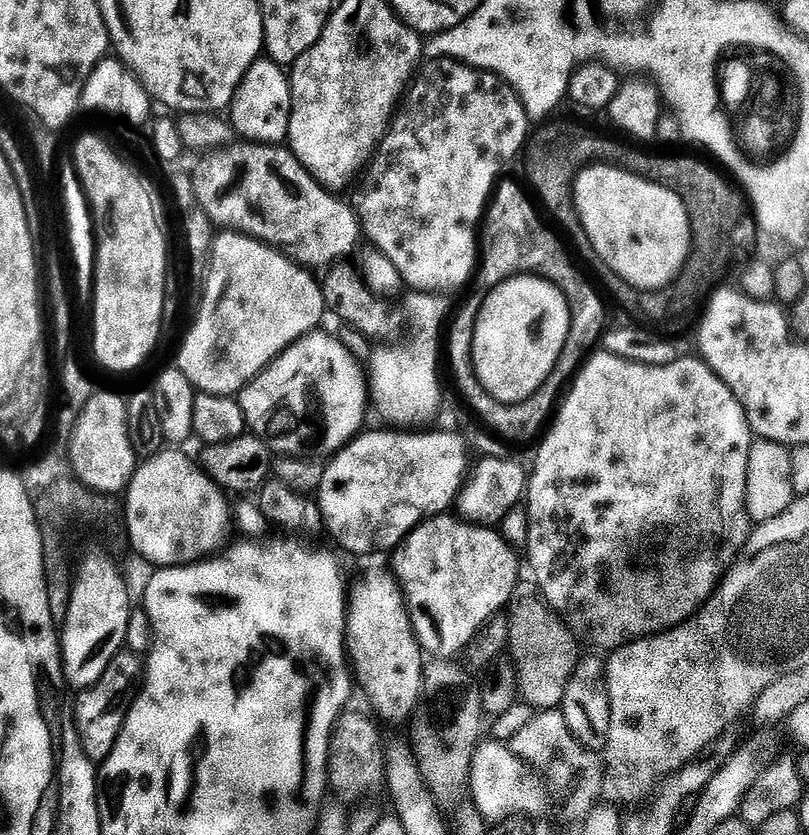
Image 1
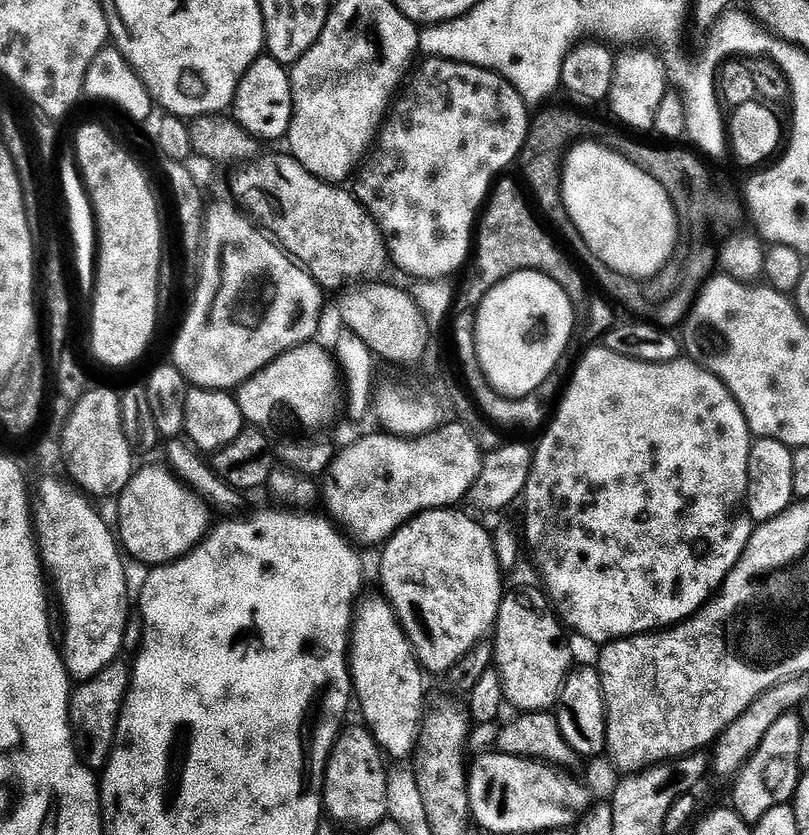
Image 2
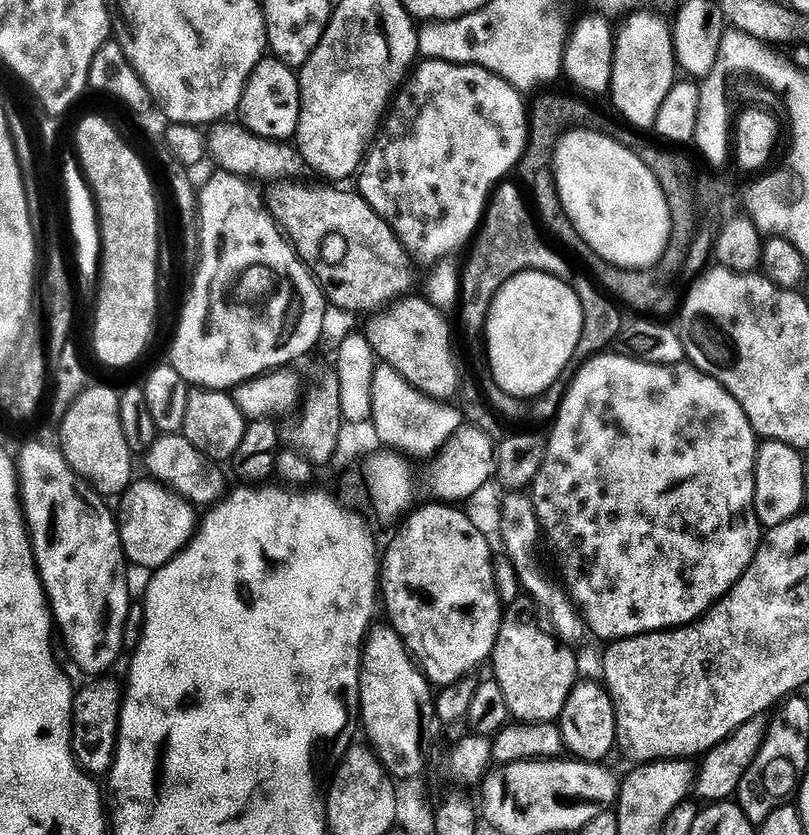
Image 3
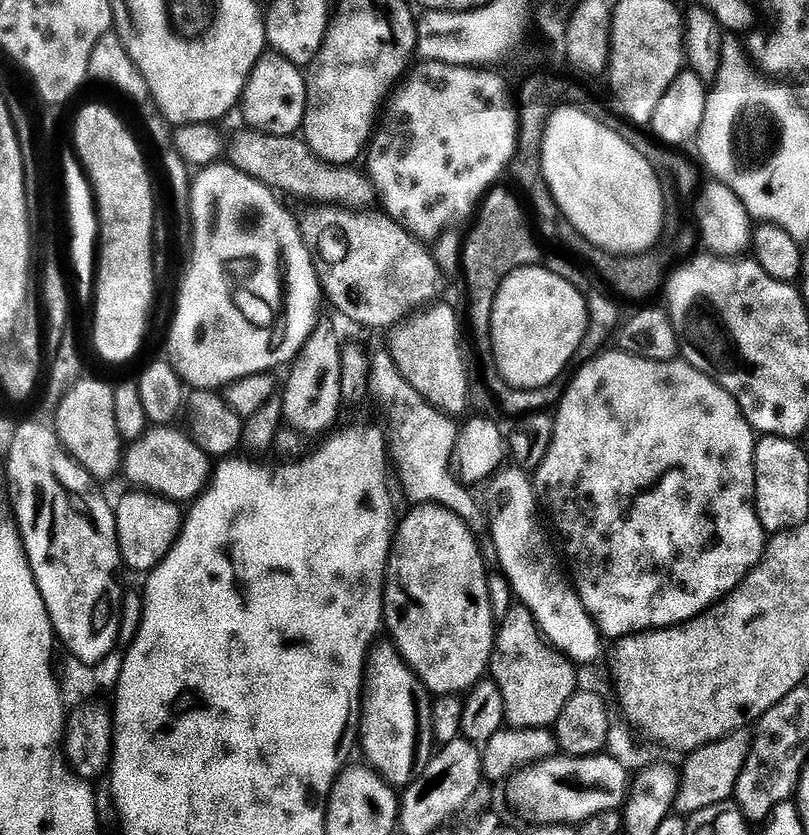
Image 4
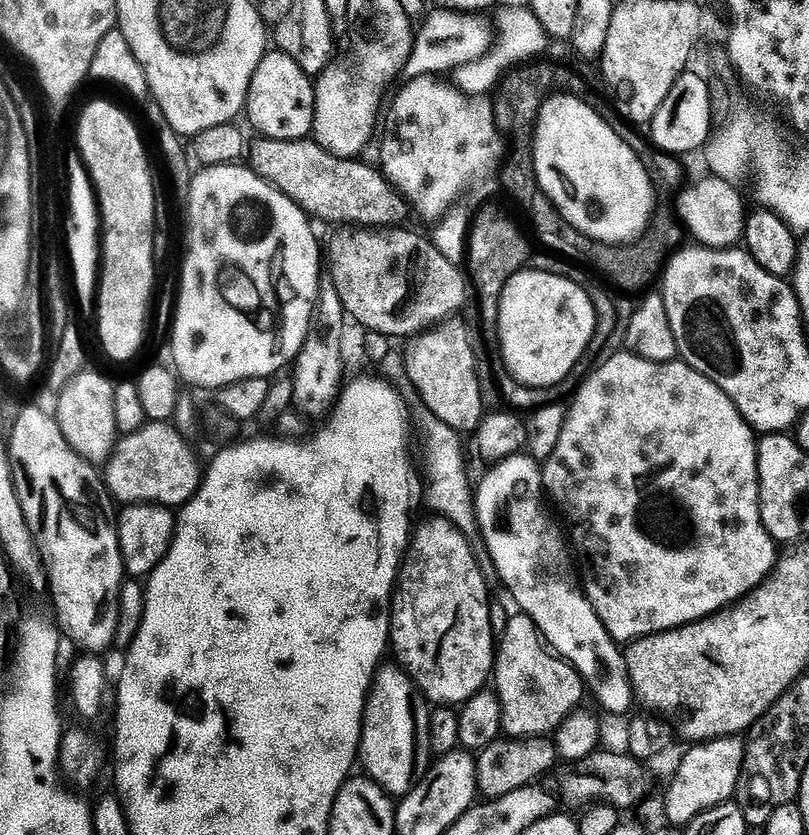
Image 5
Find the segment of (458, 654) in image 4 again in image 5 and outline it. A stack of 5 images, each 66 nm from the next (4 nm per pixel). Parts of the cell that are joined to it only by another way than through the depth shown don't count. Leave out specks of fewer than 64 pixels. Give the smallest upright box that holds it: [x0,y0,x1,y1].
[390,518,494,706]

